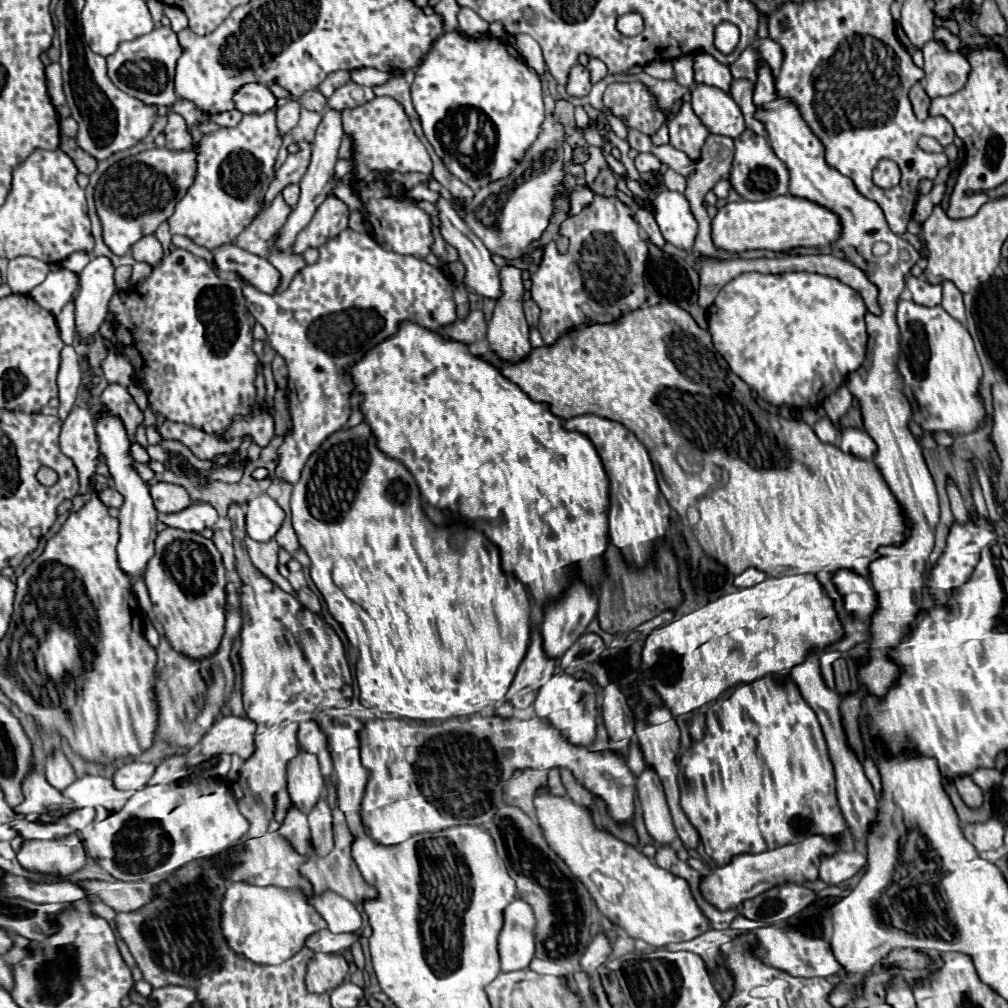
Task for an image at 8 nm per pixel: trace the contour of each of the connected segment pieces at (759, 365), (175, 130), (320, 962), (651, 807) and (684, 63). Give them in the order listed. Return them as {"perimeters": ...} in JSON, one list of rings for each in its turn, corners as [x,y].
{"perimeters":[[[[747,272],[737,276],[735,280],[731,280],[715,298],[713,306],[707,310],[709,314],[709,334],[713,338],[713,346],[715,350],[727,360],[729,368],[749,386],[757,392],[759,398],[767,400],[773,406],[787,406],[791,410],[799,410],[799,408],[817,408],[823,404],[825,398],[829,398],[843,382],[845,378],[855,372],[863,360],[865,360],[865,348],[867,348],[867,328],[865,328],[865,314],[867,314],[867,306],[861,298],[861,294],[853,288],[849,288],[847,284],[843,284],[837,278],[831,276],[823,276],[823,274],[809,274],[809,272],[783,272],[783,274],[759,274],[759,272]]],[[[167,112],[165,136],[167,136],[167,148],[169,150],[191,148],[191,134],[189,134],[187,122],[183,116],[179,116],[175,112]]],[[[315,954],[307,964],[305,984],[313,994],[337,988],[349,974],[349,964],[341,954]]],[[[645,768],[637,778],[637,796],[649,834],[655,838],[657,844],[671,844],[677,836],[673,818],[665,800],[665,792],[661,788],[661,780],[651,768]]],[[[681,56],[677,60],[673,60],[673,68],[675,68],[675,74],[677,74],[677,82],[681,86],[693,86],[695,80],[693,80],[693,56]]]]}

